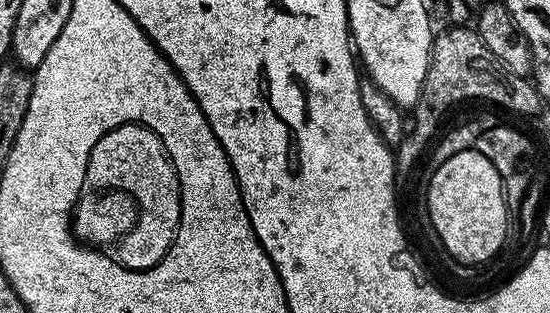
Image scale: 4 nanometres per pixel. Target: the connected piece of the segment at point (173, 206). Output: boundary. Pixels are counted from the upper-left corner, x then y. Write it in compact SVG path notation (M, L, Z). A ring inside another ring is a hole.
M138 123L120 125L109 130L89 153L86 183L97 191L126 192L136 202L137 220L117 243L117 261L134 271L147 270L158 264L175 240L179 216L182 214L178 174L162 149L159 137Z

